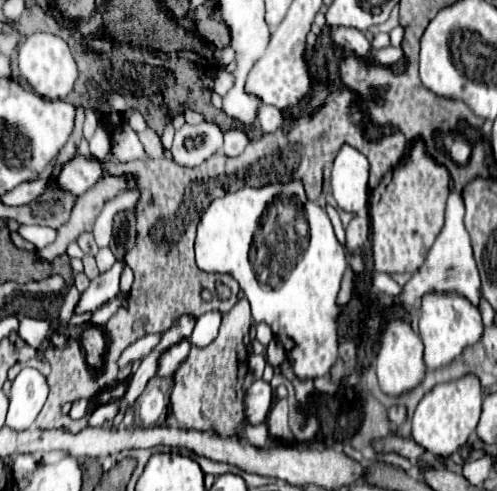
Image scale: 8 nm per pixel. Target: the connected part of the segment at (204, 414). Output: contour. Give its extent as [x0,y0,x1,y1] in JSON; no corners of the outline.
[171,299,251,437]

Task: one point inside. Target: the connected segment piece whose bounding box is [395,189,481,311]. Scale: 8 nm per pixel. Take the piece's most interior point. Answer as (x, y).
(449, 266)

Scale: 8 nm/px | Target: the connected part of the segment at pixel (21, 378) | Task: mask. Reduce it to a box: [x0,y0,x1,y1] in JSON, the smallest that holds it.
[7,367,49,431]

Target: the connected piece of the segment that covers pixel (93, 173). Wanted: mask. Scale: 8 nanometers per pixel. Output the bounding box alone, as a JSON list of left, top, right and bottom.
[59,157,101,197]

